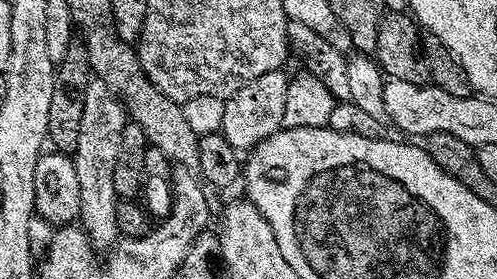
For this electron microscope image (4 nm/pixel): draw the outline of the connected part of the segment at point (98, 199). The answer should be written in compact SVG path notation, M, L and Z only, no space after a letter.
M92 78L85 89L84 113L81 114L81 129L77 136L73 158L77 178L81 184L81 209L78 222L87 238L96 248L114 248L120 238L117 229L117 205L119 194L113 189L113 165L117 165L117 153L121 149L123 127L129 122L119 98L102 83Z

